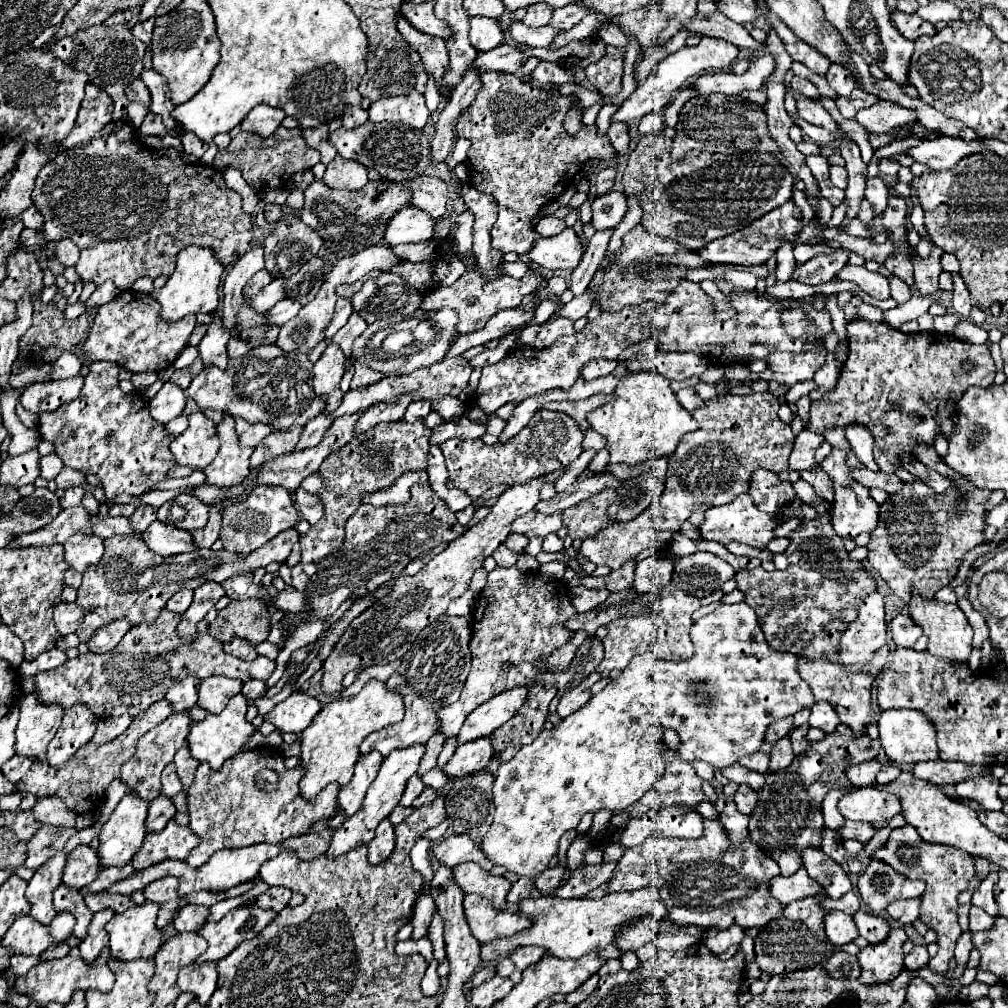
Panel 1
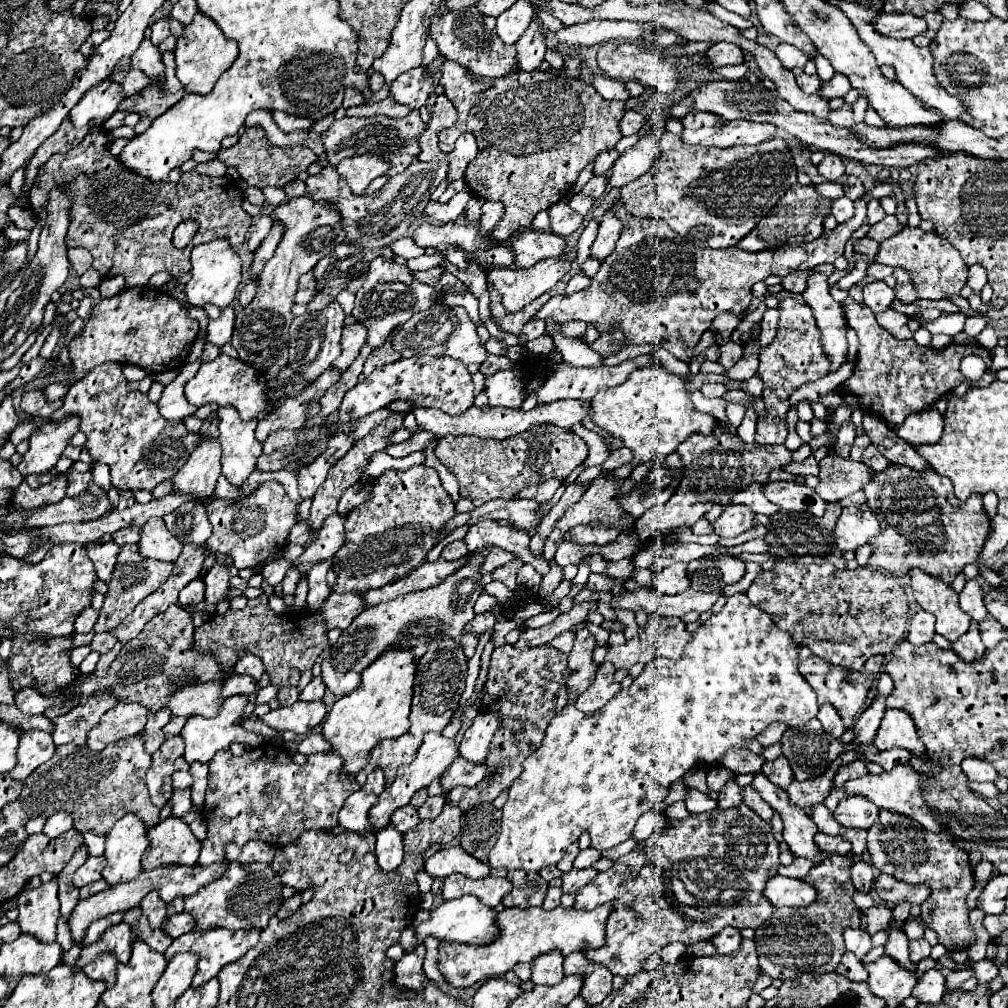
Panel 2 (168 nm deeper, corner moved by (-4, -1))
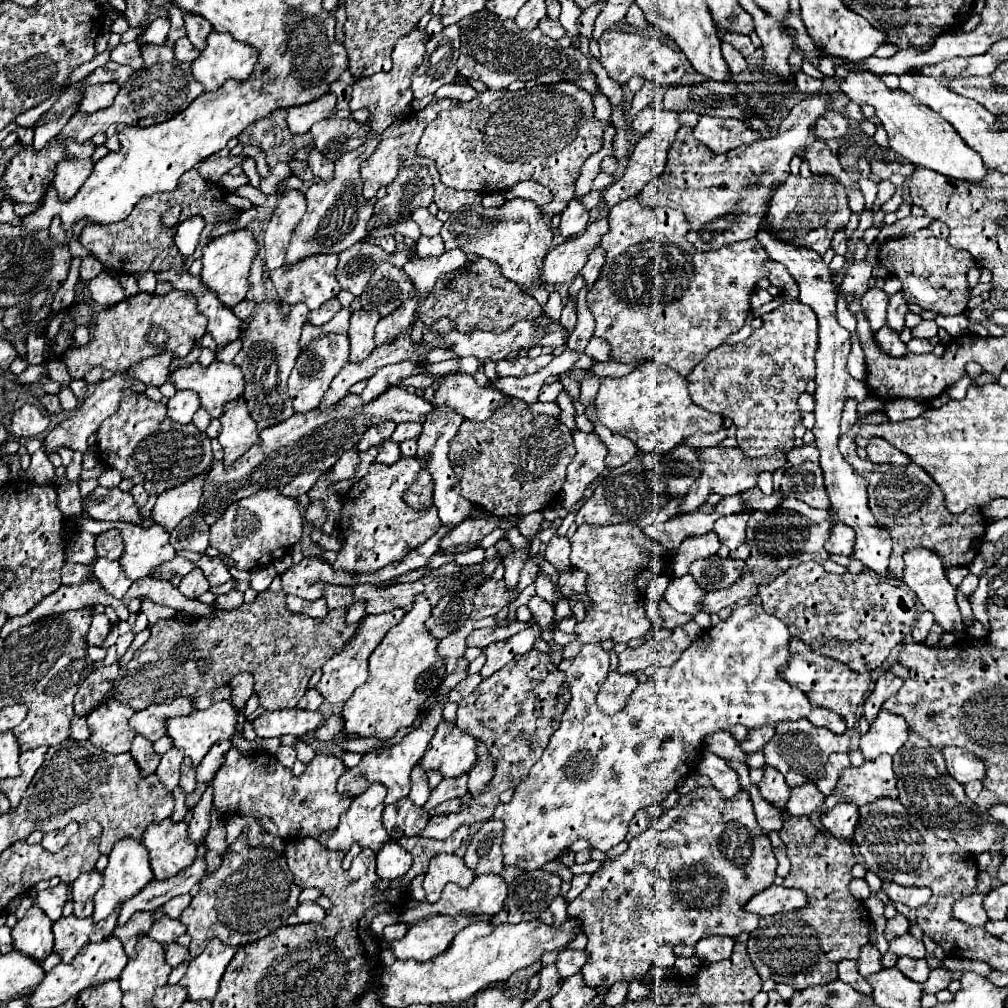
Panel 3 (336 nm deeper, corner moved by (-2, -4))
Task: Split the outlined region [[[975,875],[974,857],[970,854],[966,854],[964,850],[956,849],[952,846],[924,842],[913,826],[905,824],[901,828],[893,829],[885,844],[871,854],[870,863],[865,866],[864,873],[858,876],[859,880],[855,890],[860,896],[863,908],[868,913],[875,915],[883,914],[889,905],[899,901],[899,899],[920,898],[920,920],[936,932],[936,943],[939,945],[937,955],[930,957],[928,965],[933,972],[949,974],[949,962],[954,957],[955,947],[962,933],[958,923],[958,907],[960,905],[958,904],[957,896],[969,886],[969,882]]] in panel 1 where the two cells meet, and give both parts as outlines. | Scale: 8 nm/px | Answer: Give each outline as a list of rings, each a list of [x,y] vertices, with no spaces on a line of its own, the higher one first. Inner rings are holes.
[[[905,824],[895,828],[889,834],[885,844],[877,848],[871,859],[875,859],[895,869],[895,872],[909,880],[922,880],[926,889],[920,897],[920,920],[937,934],[937,955],[930,957],[928,965],[933,972],[949,974],[949,962],[954,957],[955,947],[962,933],[958,923],[958,897],[960,892],[969,886],[969,882],[976,875],[974,857],[964,850],[956,849],[944,844],[924,842],[913,826]]]
[[[875,859],[870,860],[858,878],[855,890],[862,906],[868,913],[875,915],[883,914],[889,905],[899,899],[922,897],[926,889],[922,880],[909,880],[887,863]]]

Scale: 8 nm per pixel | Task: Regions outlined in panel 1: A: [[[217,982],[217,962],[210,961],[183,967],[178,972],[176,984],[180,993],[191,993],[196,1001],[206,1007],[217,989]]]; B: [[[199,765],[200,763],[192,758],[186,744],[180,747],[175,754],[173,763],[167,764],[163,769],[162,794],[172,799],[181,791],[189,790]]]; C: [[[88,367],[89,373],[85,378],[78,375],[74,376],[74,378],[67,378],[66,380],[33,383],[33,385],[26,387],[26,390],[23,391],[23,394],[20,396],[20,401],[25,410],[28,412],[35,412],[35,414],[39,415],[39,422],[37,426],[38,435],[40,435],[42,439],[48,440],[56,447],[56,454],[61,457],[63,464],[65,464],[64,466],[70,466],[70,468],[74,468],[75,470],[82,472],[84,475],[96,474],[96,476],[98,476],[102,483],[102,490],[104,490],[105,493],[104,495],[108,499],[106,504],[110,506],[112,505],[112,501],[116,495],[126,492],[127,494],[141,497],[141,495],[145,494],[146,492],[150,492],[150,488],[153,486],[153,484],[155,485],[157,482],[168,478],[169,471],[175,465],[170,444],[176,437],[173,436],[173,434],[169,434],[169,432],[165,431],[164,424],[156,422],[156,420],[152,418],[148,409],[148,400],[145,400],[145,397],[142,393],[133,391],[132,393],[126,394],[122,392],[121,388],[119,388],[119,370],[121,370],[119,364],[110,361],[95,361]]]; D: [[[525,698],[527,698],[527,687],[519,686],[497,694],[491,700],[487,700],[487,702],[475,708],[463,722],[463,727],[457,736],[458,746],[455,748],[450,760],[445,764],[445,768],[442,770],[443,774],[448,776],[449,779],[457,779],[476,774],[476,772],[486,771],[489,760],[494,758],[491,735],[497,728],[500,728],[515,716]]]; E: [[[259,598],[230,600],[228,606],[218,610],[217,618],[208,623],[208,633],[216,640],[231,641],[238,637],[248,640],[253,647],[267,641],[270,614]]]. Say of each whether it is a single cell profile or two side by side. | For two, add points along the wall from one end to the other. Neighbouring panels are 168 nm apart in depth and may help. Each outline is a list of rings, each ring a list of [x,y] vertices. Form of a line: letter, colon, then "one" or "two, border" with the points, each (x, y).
A: one
B: two, border (173, 762), (176, 774), (184, 790)
C: two, border (84, 378), (78, 395), (73, 400), (65, 401), (56, 409), (43, 411), (38, 414)
D: two, border (490, 737), (486, 735), (458, 744)
E: one

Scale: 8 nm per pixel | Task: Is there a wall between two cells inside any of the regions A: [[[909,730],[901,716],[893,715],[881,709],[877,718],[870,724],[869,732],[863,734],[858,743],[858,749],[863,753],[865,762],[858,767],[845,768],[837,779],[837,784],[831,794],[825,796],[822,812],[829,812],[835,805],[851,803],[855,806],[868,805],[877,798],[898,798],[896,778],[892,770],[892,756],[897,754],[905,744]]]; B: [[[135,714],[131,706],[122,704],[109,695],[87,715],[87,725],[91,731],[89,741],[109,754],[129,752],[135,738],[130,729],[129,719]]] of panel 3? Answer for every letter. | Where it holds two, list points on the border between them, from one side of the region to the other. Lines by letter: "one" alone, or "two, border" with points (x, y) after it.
A: two, border (891, 757), (887, 753), (881, 753), (876, 757), (865, 760)
B: one

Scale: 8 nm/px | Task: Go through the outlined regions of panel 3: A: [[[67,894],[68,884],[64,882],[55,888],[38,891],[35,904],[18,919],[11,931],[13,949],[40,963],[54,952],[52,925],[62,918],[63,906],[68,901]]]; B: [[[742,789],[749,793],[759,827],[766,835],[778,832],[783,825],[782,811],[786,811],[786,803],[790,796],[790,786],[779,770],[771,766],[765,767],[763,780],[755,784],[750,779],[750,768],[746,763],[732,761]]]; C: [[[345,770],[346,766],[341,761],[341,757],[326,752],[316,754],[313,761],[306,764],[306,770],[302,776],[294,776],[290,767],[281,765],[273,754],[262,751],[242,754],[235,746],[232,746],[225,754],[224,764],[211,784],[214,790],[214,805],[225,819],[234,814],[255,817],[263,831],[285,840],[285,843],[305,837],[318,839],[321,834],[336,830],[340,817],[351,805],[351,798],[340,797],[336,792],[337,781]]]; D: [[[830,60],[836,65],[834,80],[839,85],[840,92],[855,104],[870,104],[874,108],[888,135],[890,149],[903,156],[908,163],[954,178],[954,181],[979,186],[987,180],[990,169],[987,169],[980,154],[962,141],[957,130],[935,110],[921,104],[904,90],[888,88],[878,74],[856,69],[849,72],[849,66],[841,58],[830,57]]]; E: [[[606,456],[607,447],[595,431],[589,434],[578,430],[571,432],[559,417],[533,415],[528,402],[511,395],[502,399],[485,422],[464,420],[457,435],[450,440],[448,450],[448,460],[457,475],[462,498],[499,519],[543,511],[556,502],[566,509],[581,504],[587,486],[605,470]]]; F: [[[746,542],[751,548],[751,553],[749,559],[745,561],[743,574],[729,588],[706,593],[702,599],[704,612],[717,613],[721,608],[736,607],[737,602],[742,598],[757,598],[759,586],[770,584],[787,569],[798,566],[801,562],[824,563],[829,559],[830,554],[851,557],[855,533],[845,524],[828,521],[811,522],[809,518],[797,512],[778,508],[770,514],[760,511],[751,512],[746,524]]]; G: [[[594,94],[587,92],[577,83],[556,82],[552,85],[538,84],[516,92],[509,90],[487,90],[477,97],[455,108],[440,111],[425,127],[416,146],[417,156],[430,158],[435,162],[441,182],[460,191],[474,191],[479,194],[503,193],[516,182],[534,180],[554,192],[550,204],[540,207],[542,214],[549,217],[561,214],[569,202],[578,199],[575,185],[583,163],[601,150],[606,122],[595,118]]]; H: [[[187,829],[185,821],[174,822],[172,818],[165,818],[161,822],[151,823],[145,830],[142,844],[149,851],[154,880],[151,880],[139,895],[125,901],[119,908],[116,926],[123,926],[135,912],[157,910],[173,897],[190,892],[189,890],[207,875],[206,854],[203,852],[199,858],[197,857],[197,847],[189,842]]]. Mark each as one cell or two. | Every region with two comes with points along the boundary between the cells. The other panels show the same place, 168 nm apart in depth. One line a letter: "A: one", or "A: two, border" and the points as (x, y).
A: two, border (33, 905), (36, 905), (53, 921)
B: two, border (758, 785), (757, 788), (760, 794), (781, 811)
C: one
D: one
E: two, border (572, 432), (575, 452), (566, 466), (564, 482), (557, 494), (559, 501)
F: two, border (832, 523), (823, 543), (824, 549), (829, 554)
G: one
H: two, border (196, 856), (191, 865), (175, 876), (165, 879), (154, 879)

